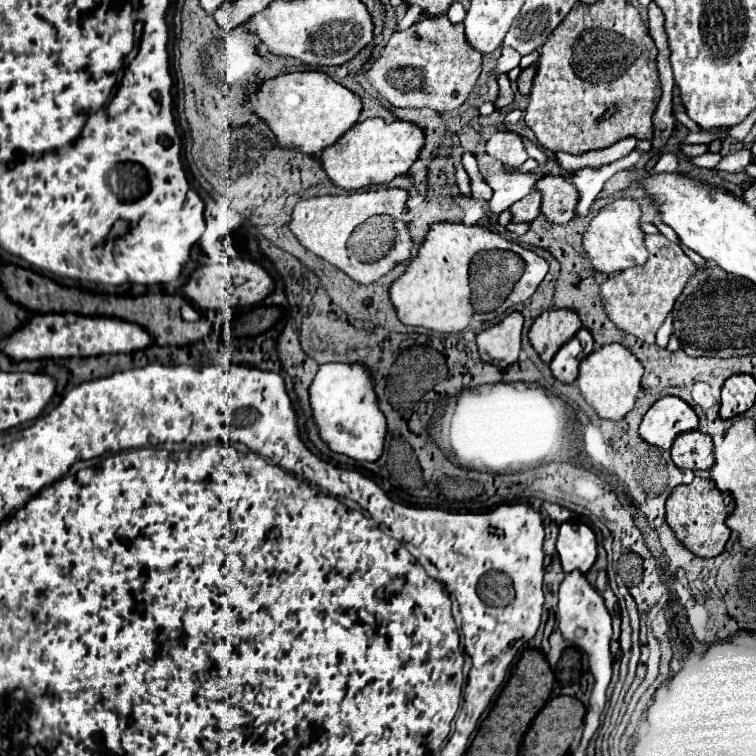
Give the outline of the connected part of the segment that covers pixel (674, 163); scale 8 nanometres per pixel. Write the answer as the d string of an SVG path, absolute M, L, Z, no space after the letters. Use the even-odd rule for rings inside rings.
M667 153L660 157L651 174L662 172L675 172L679 165L679 157L673 153Z

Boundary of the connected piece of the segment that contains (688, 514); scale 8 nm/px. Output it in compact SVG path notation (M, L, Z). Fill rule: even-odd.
M695 475L693 483L679 485L669 495L665 521L673 529L679 543L683 543L693 555L709 559L709 557L717 557L723 551L731 535L729 527L725 525L725 519L733 513L733 507L735 503L733 503L731 493L719 491L711 479L703 479Z

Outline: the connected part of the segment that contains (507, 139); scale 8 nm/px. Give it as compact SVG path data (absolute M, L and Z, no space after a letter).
M497 131L491 135L491 139L485 145L485 151L489 155L493 155L495 159L499 159L505 165L511 165L515 169L519 169L527 159L527 151L521 143L521 137L513 131Z

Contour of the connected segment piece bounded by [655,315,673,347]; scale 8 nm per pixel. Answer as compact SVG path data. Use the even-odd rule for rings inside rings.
M669 315L669 319L665 319L665 323L661 325L661 329L657 331L657 345L659 347L667 347L667 341L669 341L669 337L671 337L671 323L673 323L673 319L671 319L671 315Z

